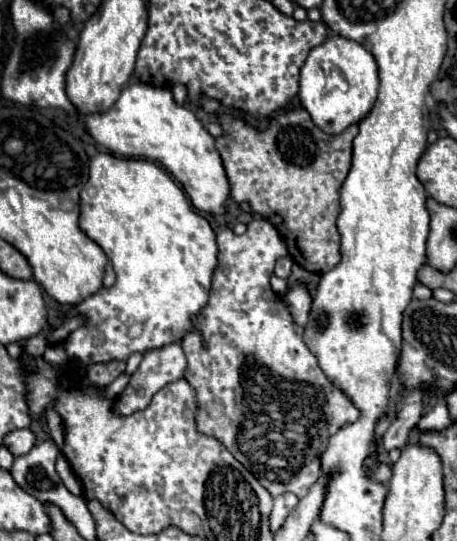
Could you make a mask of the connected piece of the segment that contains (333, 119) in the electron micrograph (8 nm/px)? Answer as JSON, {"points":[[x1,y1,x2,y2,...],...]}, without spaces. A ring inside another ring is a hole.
{"points":[[337,35,337,37,329,37,325,43,311,49,307,61,301,67,299,101,303,109,307,109,307,113,311,115,311,121,319,125,319,129,323,129,325,133,343,133,347,125,355,125,369,115,377,99,377,87,379,87,379,81,377,81,375,57,361,43],[321,61,333,61,339,67,341,75,349,83,347,93,339,93,339,91,325,93,325,75,323,75,323,69,319,67]]}

